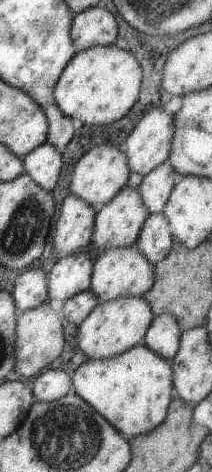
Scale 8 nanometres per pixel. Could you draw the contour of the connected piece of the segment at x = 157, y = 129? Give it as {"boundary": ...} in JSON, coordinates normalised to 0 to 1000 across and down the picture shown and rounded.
{"boundary":[[[759,229],[693,235],[575,307],[618,364],[698,369],[792,337],[821,280],[816,246]]]}

